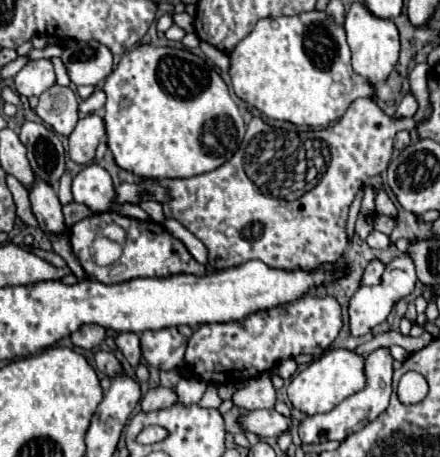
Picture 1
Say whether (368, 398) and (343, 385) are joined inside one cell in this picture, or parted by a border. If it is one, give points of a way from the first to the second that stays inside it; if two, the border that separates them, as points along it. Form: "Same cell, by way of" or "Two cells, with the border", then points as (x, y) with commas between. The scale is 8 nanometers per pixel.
Two cells, with the border (306, 416), (328, 413), (337, 407), (341, 401), (353, 395), (353, 393), (362, 391), (366, 385), (364, 372), (365, 357)

